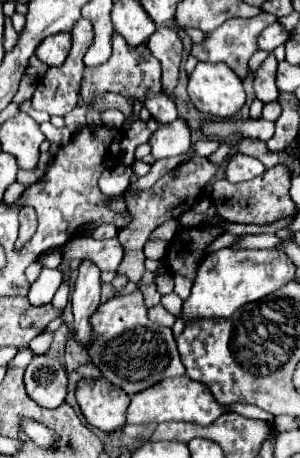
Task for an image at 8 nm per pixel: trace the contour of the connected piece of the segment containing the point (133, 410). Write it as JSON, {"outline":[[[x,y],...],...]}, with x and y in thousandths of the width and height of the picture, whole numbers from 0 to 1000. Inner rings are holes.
{"outline":[[[620,819],[613,823],[573,823],[573,828],[547,828],[527,841],[467,854],[453,862],[440,862],[420,915],[427,924],[547,924],[547,919],[633,919],[633,924],[660,924],[660,928],[700,928],[707,919],[720,919],[740,902],[787,900],[813,910],[847,910],[847,915],[873,915],[887,924],[913,924],[913,910],[900,902],[880,902],[873,893],[853,893],[853,884],[817,880],[780,880],[767,886],[733,889],[720,884],[720,871],[707,867],[707,858],[693,858],[693,845],[680,836],[640,832]]]}

